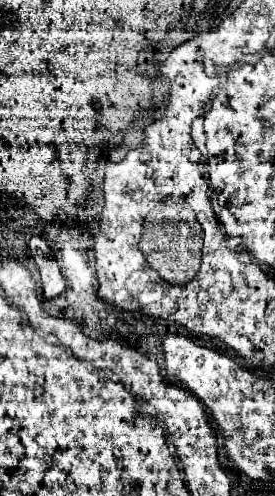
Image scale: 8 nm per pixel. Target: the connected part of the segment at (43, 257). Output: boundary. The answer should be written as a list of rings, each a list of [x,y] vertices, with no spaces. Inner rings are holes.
[[[34,235],[28,242],[32,259],[38,265],[38,271],[42,275],[42,291],[46,299],[54,299],[60,293],[66,291],[66,279],[54,259],[54,253],[46,245],[46,241],[40,235]]]

